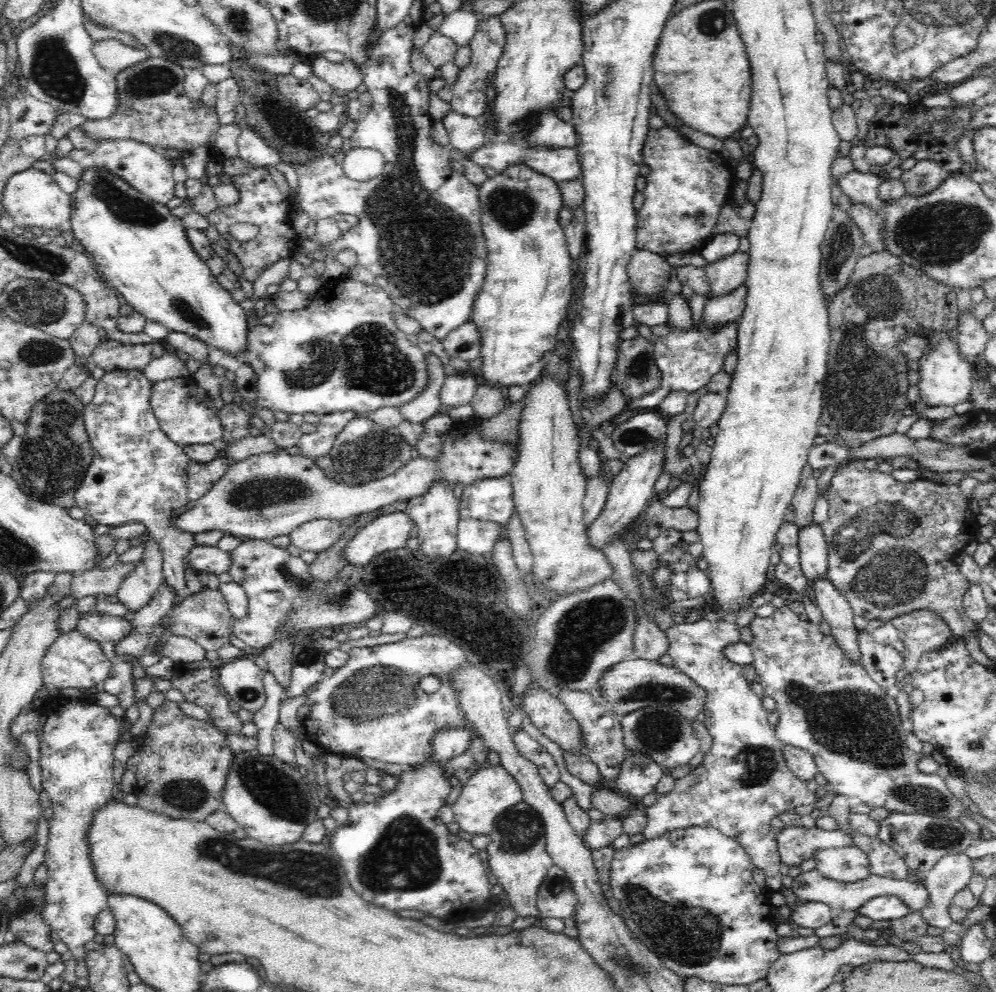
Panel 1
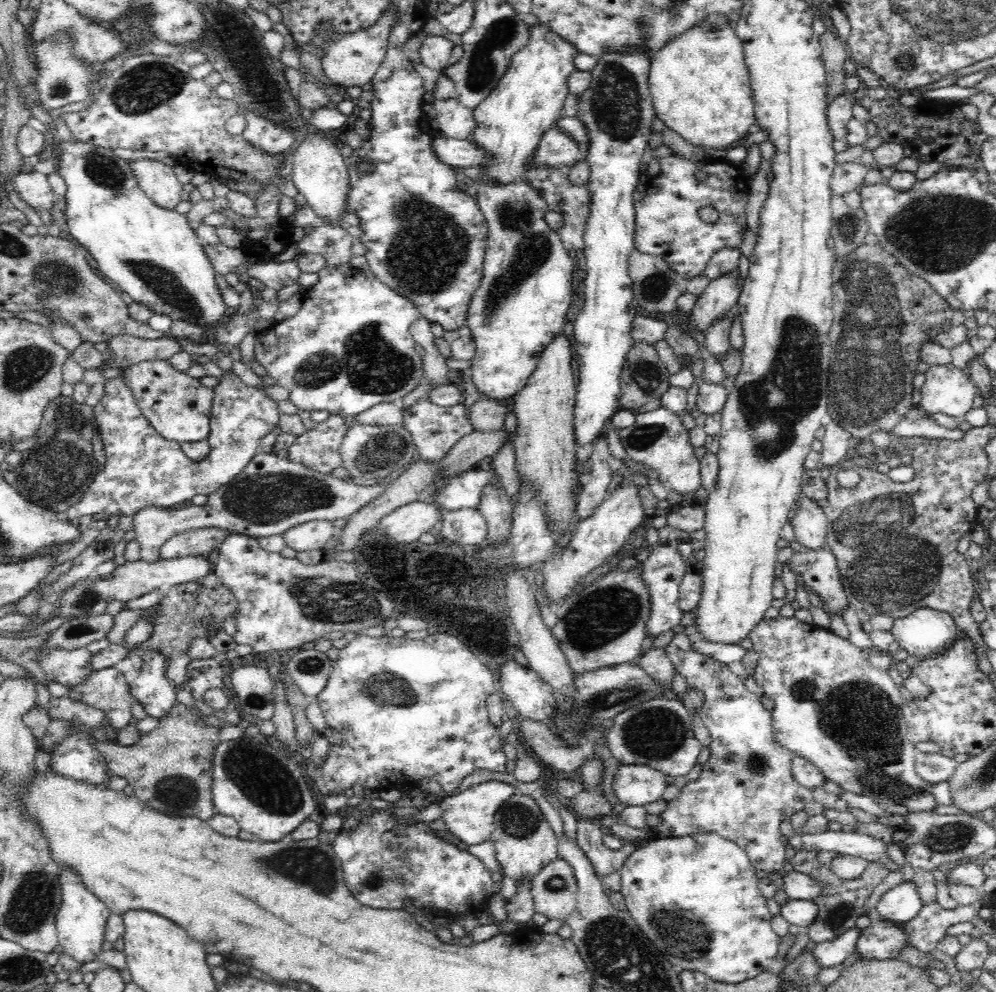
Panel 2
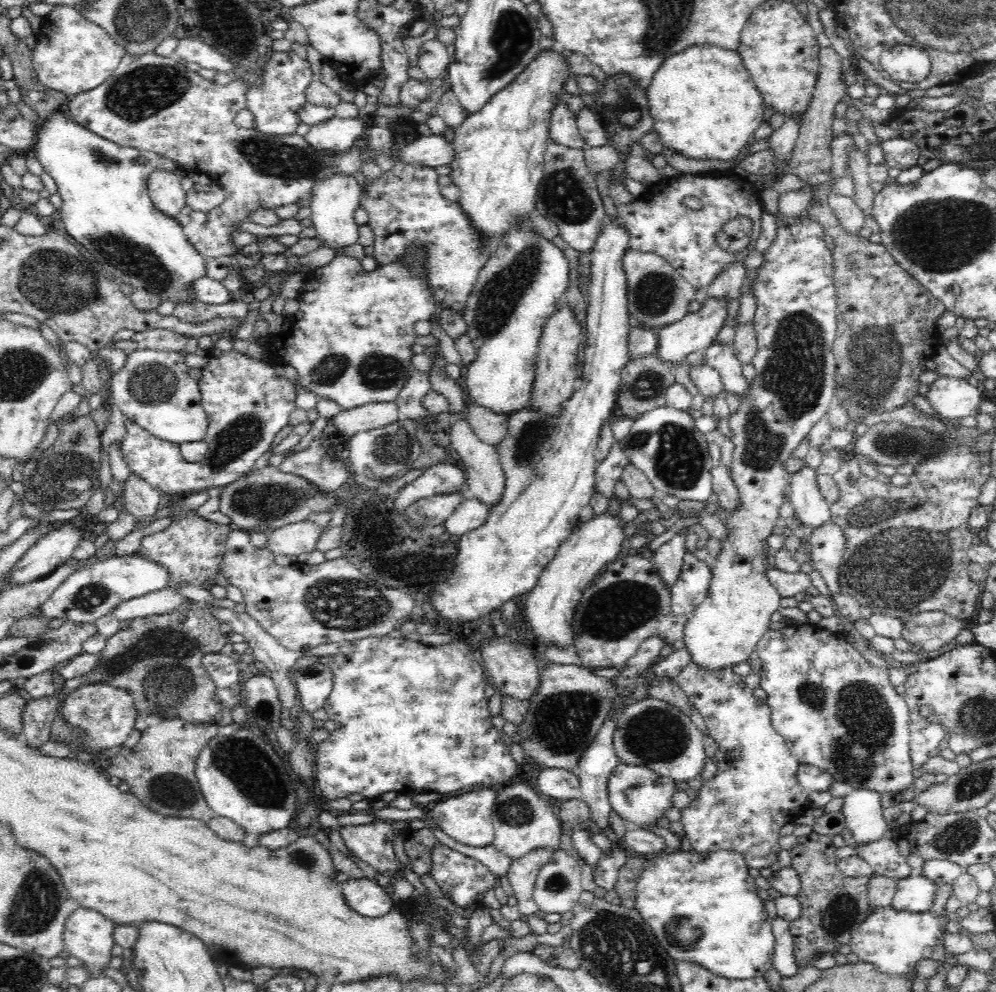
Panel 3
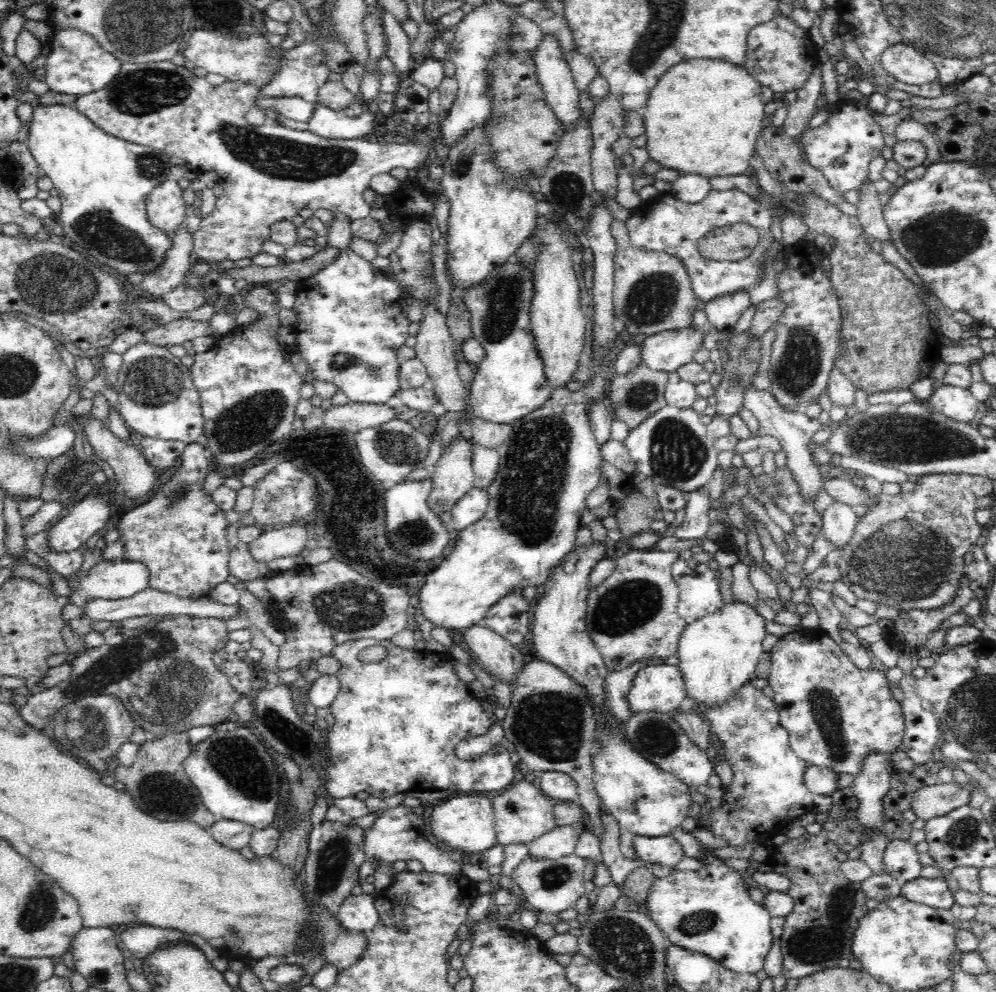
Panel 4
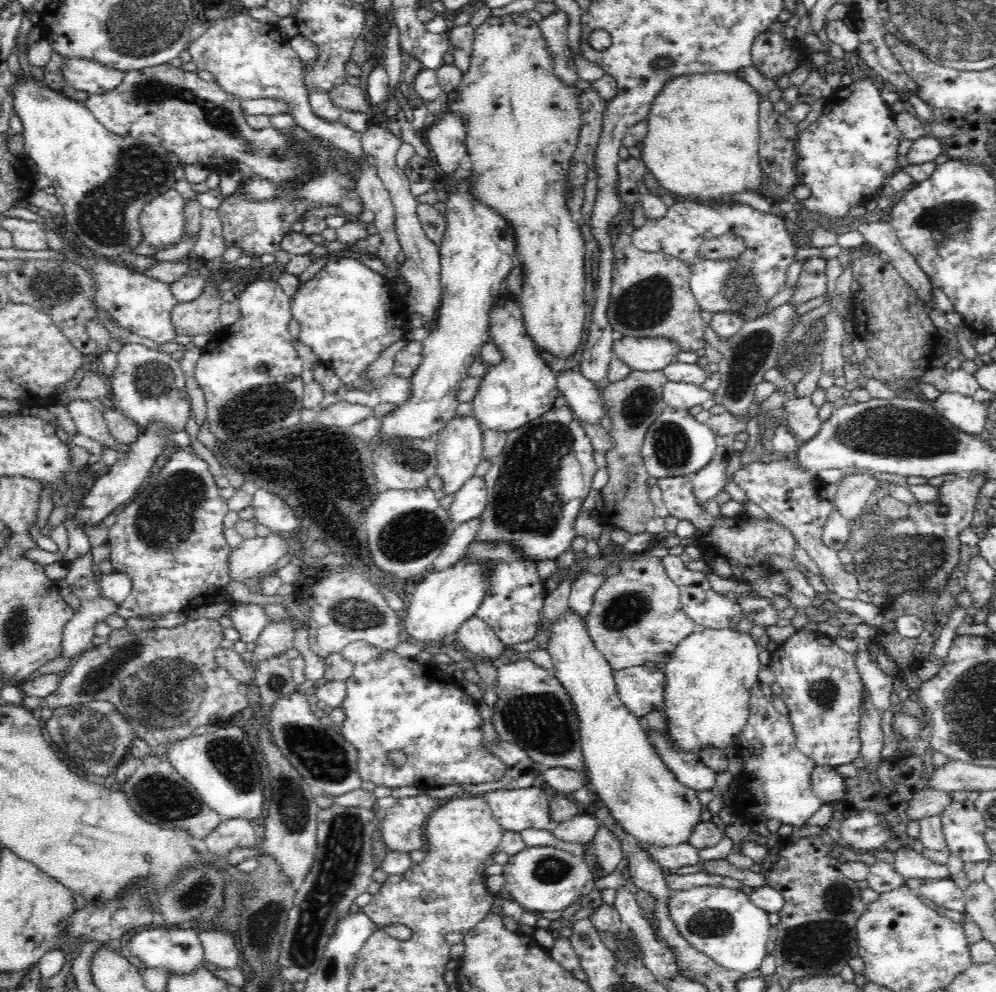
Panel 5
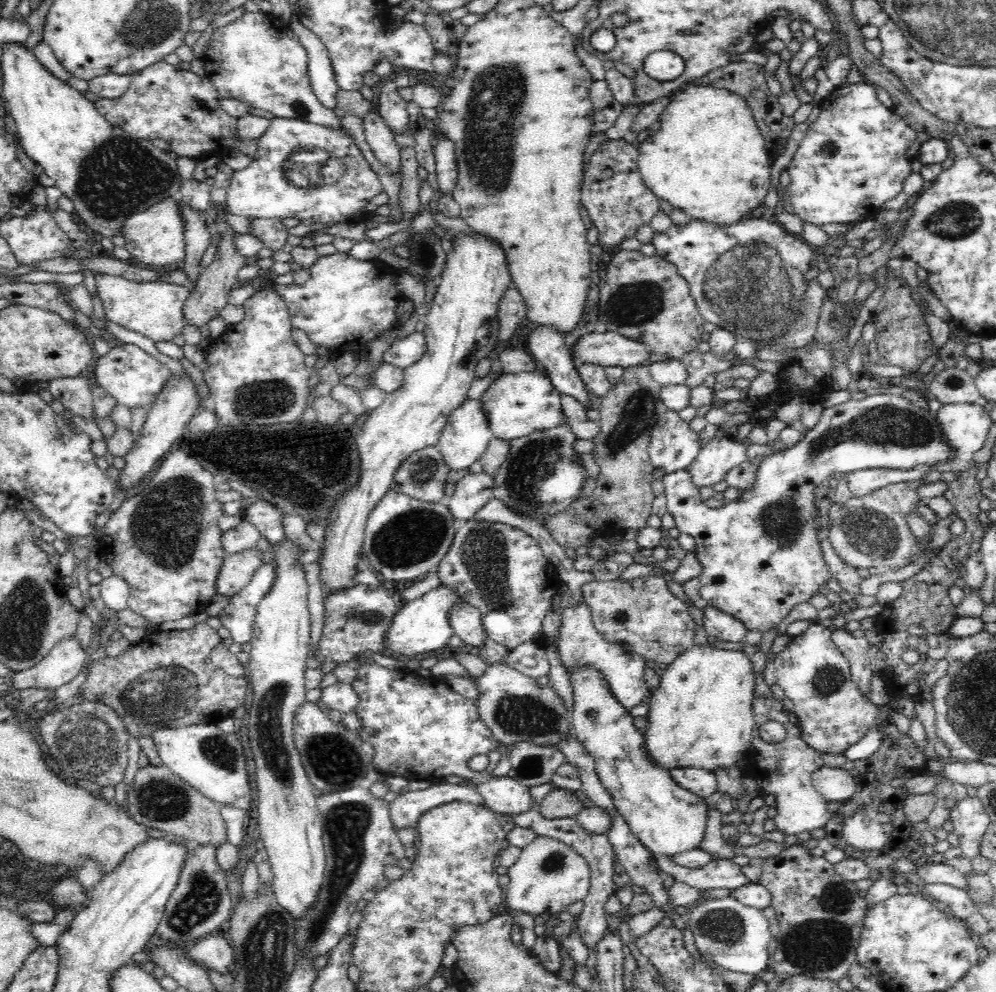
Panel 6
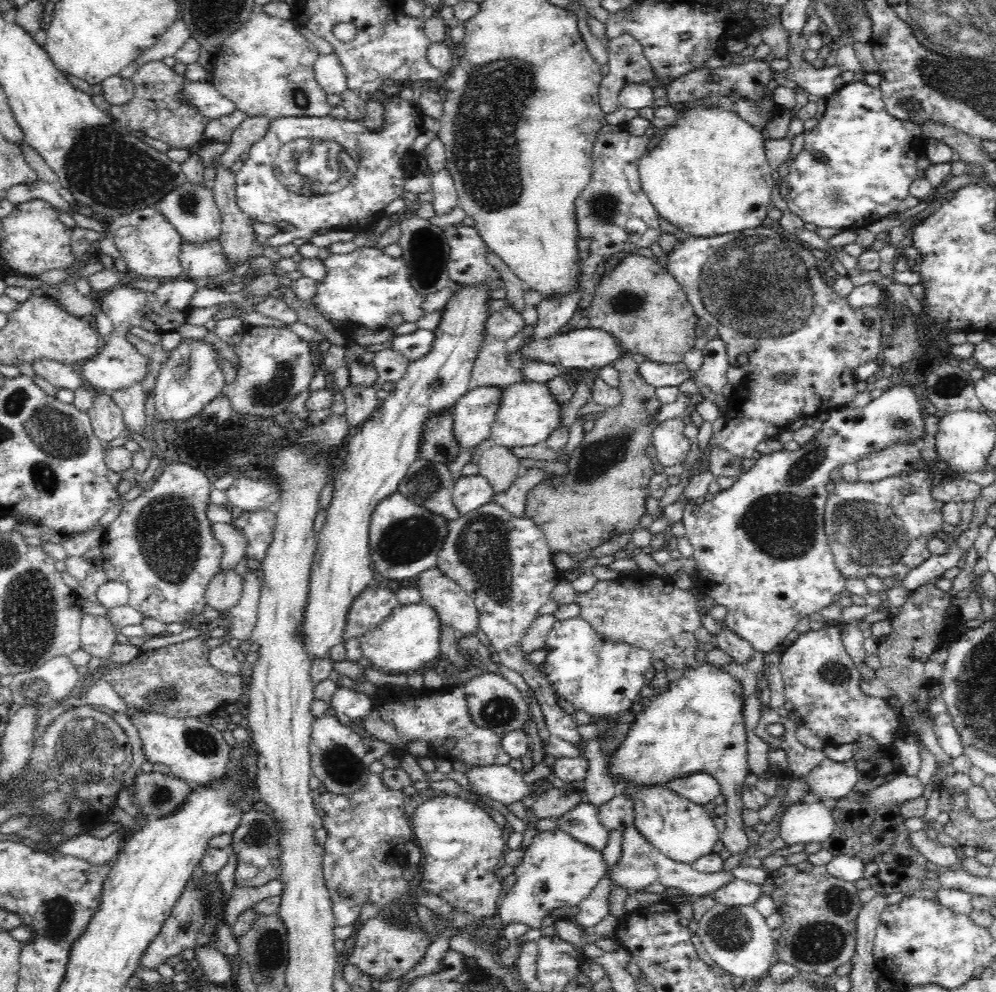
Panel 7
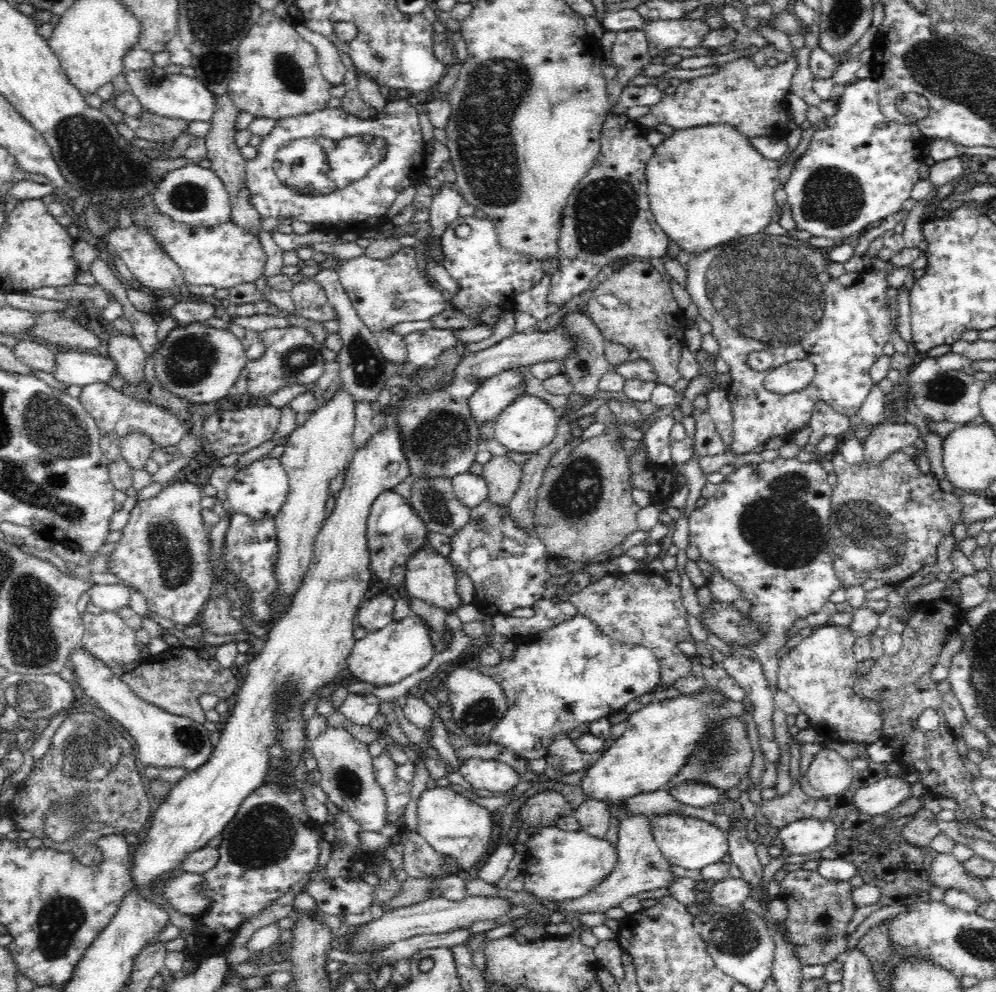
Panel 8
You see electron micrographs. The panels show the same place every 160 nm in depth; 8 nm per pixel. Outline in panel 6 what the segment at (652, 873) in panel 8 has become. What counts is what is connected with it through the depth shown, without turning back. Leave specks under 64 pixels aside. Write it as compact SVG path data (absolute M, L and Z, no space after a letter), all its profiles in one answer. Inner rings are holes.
M654 855L656 869L660 875L672 876L675 882L692 886L698 891L729 888L734 891L742 886L748 886L750 879L746 878L742 867L733 860L713 859L703 868L685 868L679 866L670 856Z

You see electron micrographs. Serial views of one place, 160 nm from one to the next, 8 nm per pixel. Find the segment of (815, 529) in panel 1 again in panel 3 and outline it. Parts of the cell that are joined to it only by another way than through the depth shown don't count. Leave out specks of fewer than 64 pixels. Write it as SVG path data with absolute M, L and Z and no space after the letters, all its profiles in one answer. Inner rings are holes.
M804 465L800 471L792 473L790 501L802 526L816 528L831 518L829 504L820 493L817 469Z

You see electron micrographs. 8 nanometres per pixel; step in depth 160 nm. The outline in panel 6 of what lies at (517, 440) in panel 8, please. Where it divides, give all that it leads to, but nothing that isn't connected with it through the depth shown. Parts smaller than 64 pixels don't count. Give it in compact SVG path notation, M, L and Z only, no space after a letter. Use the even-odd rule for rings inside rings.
M537 371L504 373L485 391L480 402L487 414L487 425L496 439L510 441L532 431L560 427L567 422L561 408L561 394L544 374Z

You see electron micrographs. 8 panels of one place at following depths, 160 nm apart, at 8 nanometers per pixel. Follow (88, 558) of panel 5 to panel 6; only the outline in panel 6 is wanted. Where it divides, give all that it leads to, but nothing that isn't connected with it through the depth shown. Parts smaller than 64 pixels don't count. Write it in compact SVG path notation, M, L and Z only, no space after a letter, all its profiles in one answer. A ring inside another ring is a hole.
M76 635L64 638L36 666L14 671L11 689L17 693L26 688L60 688L78 676L88 656Z

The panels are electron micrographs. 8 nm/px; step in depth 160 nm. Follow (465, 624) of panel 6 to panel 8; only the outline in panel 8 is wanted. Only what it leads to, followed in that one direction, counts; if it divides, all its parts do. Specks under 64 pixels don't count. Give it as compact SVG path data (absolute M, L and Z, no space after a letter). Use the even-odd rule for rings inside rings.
M429 544L406 562L405 584L409 596L426 601L443 612L454 610L456 613L462 605L456 592L454 567Z

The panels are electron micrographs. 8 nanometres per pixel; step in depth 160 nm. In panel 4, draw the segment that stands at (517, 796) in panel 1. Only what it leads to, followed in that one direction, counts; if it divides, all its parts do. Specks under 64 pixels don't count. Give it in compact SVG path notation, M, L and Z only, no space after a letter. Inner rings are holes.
M482 793L448 794L437 805L434 804L430 818L432 835L452 850L460 850L465 854L484 853L488 848L499 845L495 832L493 804L491 799Z

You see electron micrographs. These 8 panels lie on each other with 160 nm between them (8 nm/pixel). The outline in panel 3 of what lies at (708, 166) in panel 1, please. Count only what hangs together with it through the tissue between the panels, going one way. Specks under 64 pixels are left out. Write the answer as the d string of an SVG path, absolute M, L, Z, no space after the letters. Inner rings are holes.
M733 170L728 176L682 174L680 178L658 181L632 202L617 204L617 211L629 231L630 249L664 257L695 289L705 289L728 264L744 263L748 254L754 252L752 244L736 254L726 252L716 244L715 234L726 222L739 216L746 216L758 225L763 210L760 193L755 183ZM686 196L698 197L703 208L694 211L684 206L682 199Z

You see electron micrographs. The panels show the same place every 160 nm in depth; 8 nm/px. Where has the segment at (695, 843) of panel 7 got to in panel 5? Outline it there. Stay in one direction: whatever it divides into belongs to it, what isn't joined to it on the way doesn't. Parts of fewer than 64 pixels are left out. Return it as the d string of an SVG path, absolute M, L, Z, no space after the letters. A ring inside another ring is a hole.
M566 606L547 630L546 647L554 660L552 673L565 687L577 711L582 754L595 792L621 828L641 844L689 843L705 807L696 797L696 791L684 786L666 768L643 732L642 718L635 717L621 701L615 685L615 670L594 645L586 621Z

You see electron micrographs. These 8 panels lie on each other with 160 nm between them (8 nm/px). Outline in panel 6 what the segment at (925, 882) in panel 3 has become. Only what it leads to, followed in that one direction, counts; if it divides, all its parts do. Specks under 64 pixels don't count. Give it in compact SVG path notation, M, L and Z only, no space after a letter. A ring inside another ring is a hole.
M926 883L921 886L921 889L927 898L940 901L950 907L948 914L955 918L966 920L977 913L977 907L970 899L969 893L961 887Z

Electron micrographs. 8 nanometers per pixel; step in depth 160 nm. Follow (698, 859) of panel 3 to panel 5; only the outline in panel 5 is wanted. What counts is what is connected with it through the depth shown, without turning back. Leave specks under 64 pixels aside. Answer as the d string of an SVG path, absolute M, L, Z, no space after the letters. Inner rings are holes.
M709 885L694 886L686 890L671 888L669 912L676 929L688 940L690 945L698 952L710 957L716 964L730 971L746 975L748 972L758 970L764 962L764 958L768 955L766 942L768 942L769 930L772 927L769 921L769 913L752 904L750 896L746 896L741 890Z

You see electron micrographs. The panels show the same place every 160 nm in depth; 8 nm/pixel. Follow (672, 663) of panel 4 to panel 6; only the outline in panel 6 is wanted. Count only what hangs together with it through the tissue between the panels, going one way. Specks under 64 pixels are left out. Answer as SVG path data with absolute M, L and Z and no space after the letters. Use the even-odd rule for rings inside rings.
M584 599L580 600L576 606L569 606L561 612L561 625L558 636L556 636L556 646L562 664L568 667L577 667L578 665L593 665L597 670L604 674L605 681L609 683L609 689L621 705L629 710L642 703L642 699L650 689L644 679L644 670L648 661L639 654L625 650L621 646L606 640L597 632L593 625L593 618L589 606Z

